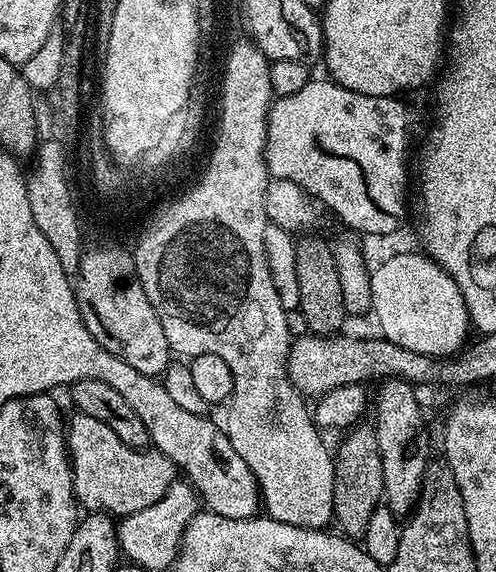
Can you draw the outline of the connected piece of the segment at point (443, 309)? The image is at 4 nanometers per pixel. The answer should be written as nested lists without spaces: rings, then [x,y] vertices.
[[[400,253],[388,258],[369,276],[371,283],[371,312],[375,315],[381,336],[396,346],[405,347],[415,354],[426,354],[431,357],[455,356],[466,344],[468,333],[471,334],[469,311],[461,288],[445,269],[441,268],[427,254]]]

